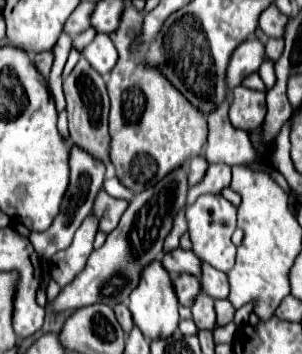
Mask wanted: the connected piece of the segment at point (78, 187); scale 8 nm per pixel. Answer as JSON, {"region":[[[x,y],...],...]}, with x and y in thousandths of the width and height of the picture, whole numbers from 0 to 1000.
{"region":[[[238,412],[232,418],[232,520],[225,520],[225,537],[205,559],[199,605],[152,655],[106,655],[99,661],[99,684],[139,729],[172,729],[185,712],[219,706],[232,695],[245,655],[258,650],[272,621],[305,599],[305,576],[311,576],[318,548],[338,531],[338,514],[344,514],[344,458],[311,446],[298,429],[272,424],[265,412]]]}

